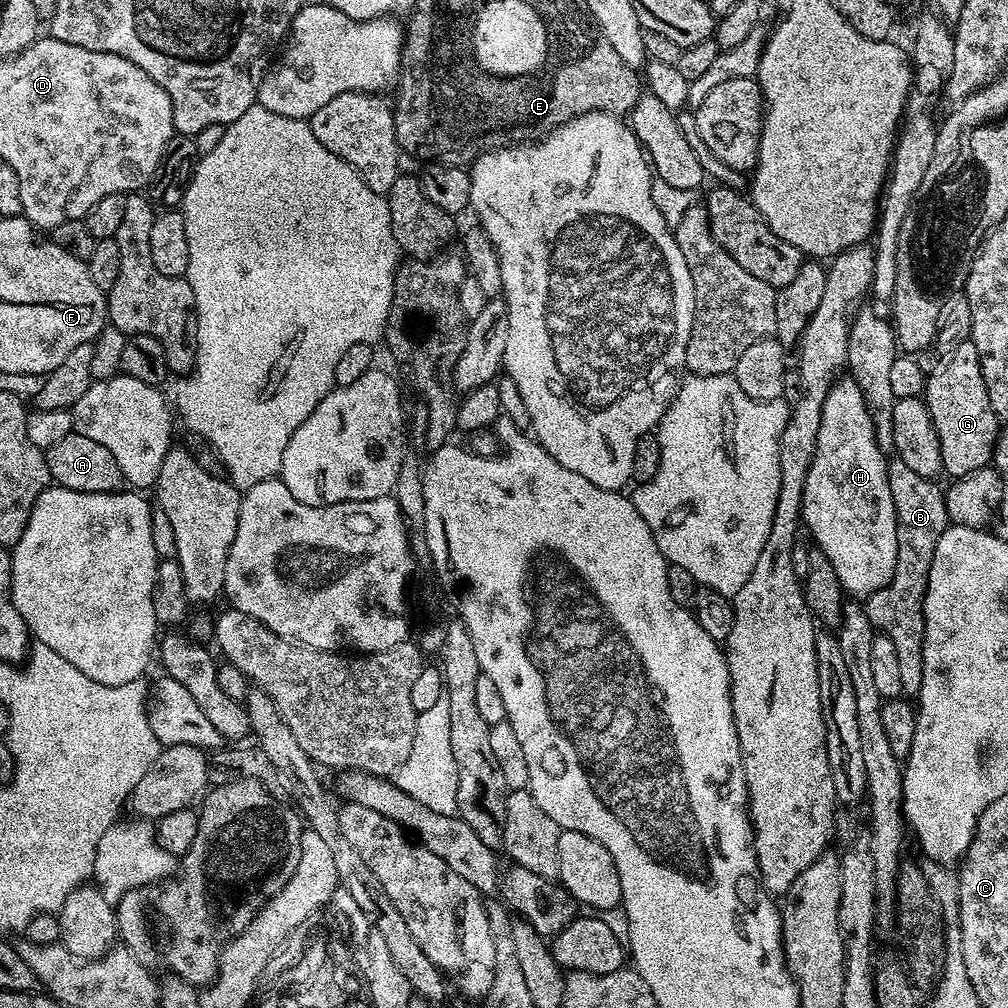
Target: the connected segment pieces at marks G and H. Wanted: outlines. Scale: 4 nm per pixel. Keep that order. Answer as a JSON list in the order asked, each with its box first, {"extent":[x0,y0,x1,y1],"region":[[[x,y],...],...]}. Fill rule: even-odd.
[{"extent":[924,338,1002,478],"region":[[[971,338],[951,349],[948,361],[944,368],[929,375],[924,381],[924,405],[930,410],[930,418],[934,422],[934,430],[938,430],[938,438],[942,446],[943,471],[949,472],[952,478],[968,476],[980,468],[989,467],[993,463],[996,450],[996,437],[1002,431],[1001,421],[998,419],[994,406],[990,406],[990,394],[986,390],[986,382],[982,378],[980,355]]]},{"extent":[800,378,898,598],"region":[[[851,378],[837,379],[822,406],[822,426],[818,426],[818,446],[802,490],[800,518],[806,532],[812,535],[811,543],[830,558],[830,566],[834,566],[841,588],[852,598],[872,596],[894,578],[894,566],[898,562],[898,526],[894,498],[890,495],[888,462],[889,457],[876,441],[872,415],[858,382]]]}]

